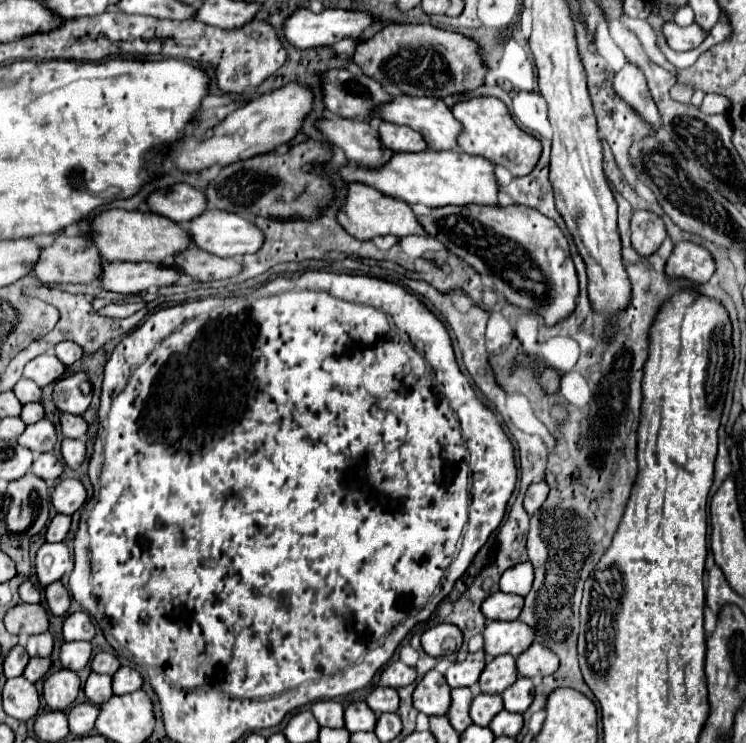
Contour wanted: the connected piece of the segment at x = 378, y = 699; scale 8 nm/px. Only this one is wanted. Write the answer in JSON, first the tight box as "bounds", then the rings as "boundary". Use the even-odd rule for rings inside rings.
{"bounds":[366,687,398,715],"boundary":[[[376,687],[368,697],[366,697],[366,705],[376,713],[382,715],[386,711],[396,711],[398,709],[398,693],[392,687]]]}

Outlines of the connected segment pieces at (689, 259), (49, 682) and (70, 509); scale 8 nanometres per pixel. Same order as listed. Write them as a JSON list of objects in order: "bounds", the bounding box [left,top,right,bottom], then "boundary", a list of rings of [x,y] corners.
[{"bounds":[666,243,714,285],"boundary":[[[678,243],[666,261],[670,279],[690,279],[694,285],[706,283],[714,273],[714,261],[706,249],[696,243]]]},{"bounds":[44,669,80,709],"boundary":[[[60,669],[44,681],[44,701],[50,709],[68,709],[80,691],[80,677],[70,669]]]},{"bounds":[52,479,86,515],"boundary":[[[64,479],[52,491],[52,505],[58,513],[72,515],[86,501],[86,489],[78,479]]]}]

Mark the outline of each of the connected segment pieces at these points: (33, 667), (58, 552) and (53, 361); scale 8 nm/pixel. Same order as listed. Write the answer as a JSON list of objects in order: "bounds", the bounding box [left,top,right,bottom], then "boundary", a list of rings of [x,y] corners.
[{"bounds":[22,657,50,683],"boundary":[[[44,657],[44,659],[30,659],[26,669],[24,669],[24,673],[22,673],[22,677],[28,679],[30,683],[36,683],[48,671],[48,667],[50,667],[50,659],[48,657]]]},{"bounds":[36,543,72,587],"boundary":[[[44,543],[36,553],[36,575],[42,587],[58,581],[70,565],[72,557],[64,543]]]},{"bounds":[24,353,66,387],"boundary":[[[44,353],[38,355],[36,359],[28,361],[28,365],[24,367],[24,377],[36,381],[36,385],[46,387],[48,383],[54,383],[60,379],[60,375],[64,375],[66,367],[58,361],[56,355],[52,353]]]}]

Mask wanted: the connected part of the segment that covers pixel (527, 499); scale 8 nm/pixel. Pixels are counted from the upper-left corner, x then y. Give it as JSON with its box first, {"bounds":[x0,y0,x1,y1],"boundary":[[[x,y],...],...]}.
{"bounds":[524,481,548,515],"boundary":[[[538,481],[538,483],[532,483],[528,489],[526,489],[526,495],[524,495],[524,509],[528,515],[532,515],[536,509],[540,509],[540,505],[544,503],[548,495],[548,485],[546,481]]]}

